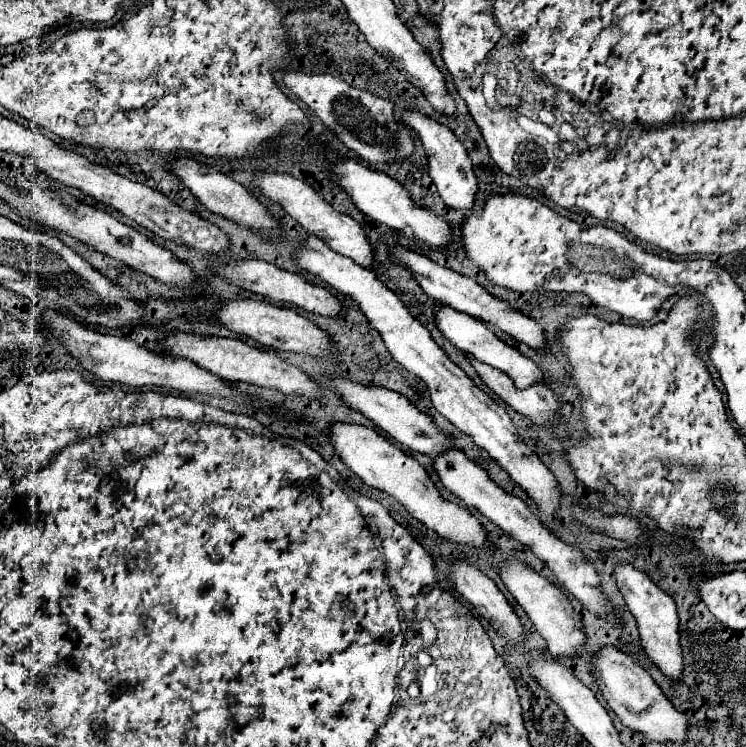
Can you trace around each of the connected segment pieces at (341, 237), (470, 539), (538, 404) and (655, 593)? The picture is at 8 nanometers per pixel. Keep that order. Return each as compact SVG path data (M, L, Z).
M263 171L259 173L259 177L255 177L255 187L261 189L261 193L281 205L289 215L293 215L293 219L309 233L317 235L319 239L323 239L333 251L339 251L341 255L345 257L351 257L355 263L363 265L363 267L373 267L373 249L365 237L365 231L359 223L355 223L349 215L345 213L339 213L335 211L319 191L315 191L309 183L301 181L301 179L295 179L287 173L269 173L269 171Z
M333 421L327 437L335 451L339 453L341 461L355 473L359 475L365 485L375 487L379 491L385 491L393 499L397 499L401 505L409 509L409 513L425 523L429 529L437 531L441 537L451 539L459 545L471 545L471 547L485 547L487 545L487 535L481 523L465 509L459 507L451 501L443 501L439 495L437 487L429 479L427 471L409 455L405 455L401 449L391 445L377 429L365 427L365 425L355 425L355 423L341 423Z
M465 355L467 361L473 365L481 381L497 393L507 405L511 405L515 411L527 415L537 425L553 425L555 413L557 413L557 399L553 397L551 389L545 383L533 383L527 389L515 387L513 379L509 375L503 375L503 371L495 371L487 367L485 363L477 363L477 359L471 359L471 355Z
M617 565L615 577L625 597L625 603L637 621L641 647L645 655L651 659L651 663L655 663L655 667L665 677L679 679L679 675L683 675L683 651L679 645L679 617L675 611L675 601L667 593L663 593L657 585L653 585L653 581L645 573L637 571L631 565Z

